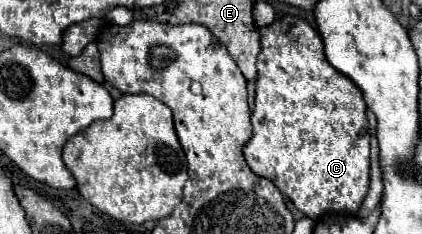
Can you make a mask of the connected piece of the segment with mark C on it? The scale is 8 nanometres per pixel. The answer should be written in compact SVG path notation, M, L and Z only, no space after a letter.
M281 16L273 24L259 28L261 54L257 58L257 96L251 116L253 136L245 144L243 154L249 168L271 180L283 196L287 196L297 210L309 218L325 212L357 214L369 190L369 122L367 104L361 90L345 74L335 70L323 50L321 36L315 28L297 16Z

